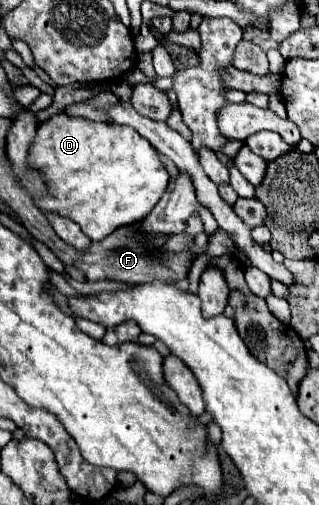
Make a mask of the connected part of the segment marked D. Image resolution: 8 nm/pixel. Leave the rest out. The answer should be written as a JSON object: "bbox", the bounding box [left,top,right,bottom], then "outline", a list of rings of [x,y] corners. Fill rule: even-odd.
{"bbox":[29,114,171,240],"outline":[[[57,114],[39,126],[35,142],[29,150],[29,164],[43,172],[51,184],[49,196],[55,198],[51,200],[43,196],[35,204],[41,210],[47,208],[61,216],[69,216],[91,240],[103,240],[121,226],[141,222],[165,194],[171,178],[159,160],[159,152],[135,128],[113,122],[93,122],[89,118],[75,118],[69,114]]]}

